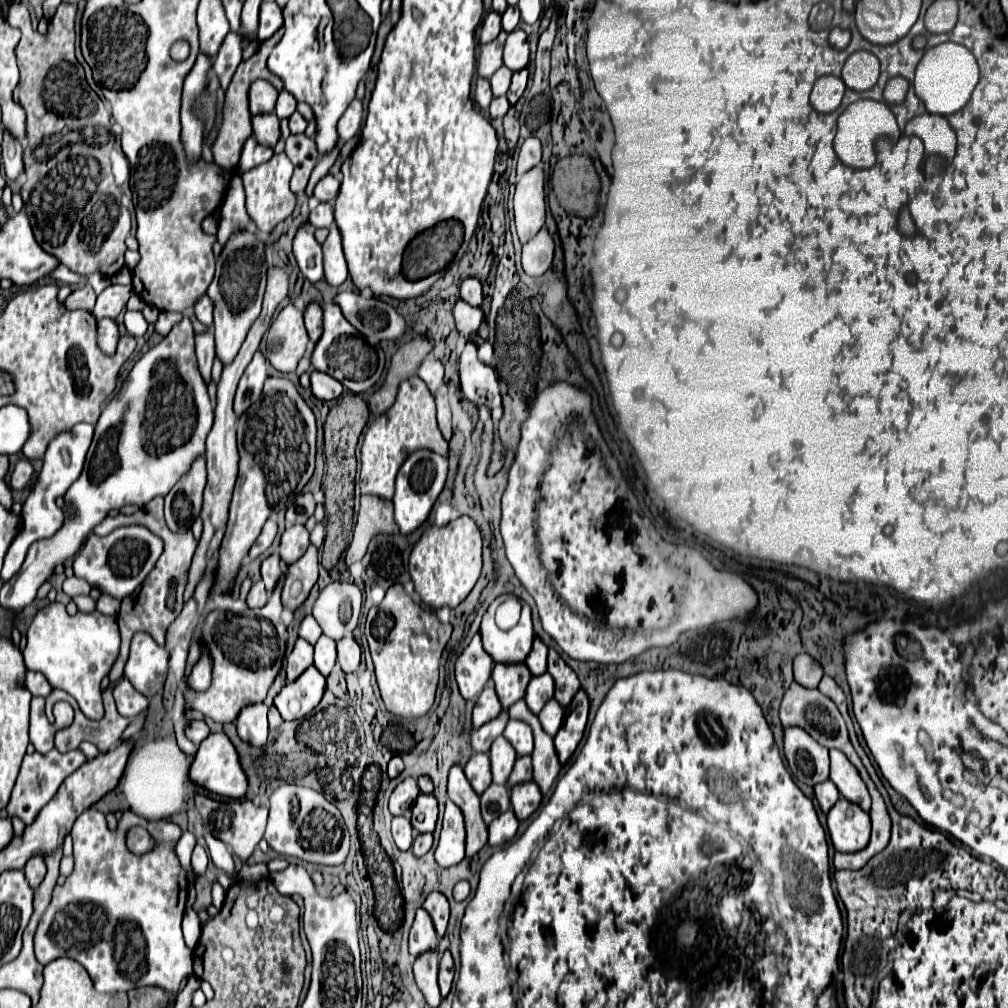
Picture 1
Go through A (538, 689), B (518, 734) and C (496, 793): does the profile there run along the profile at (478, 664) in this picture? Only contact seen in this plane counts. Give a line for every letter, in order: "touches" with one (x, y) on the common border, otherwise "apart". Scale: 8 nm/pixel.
A: apart
B: apart
C: apart

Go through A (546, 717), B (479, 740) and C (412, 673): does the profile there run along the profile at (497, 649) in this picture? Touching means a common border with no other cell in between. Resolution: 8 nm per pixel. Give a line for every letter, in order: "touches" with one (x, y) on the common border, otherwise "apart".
A: apart
B: apart
C: apart

